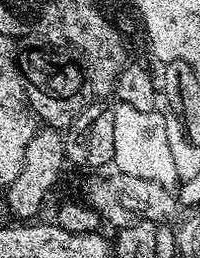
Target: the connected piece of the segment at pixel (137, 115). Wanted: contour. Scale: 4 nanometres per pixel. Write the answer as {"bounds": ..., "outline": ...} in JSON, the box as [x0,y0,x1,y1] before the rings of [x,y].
{"bounds":[113,102,178,189],"outline":[[[118,102],[113,107],[115,117],[115,145],[113,146],[113,163],[116,170],[123,175],[139,177],[143,174],[141,167],[149,167],[144,172],[147,181],[155,181],[170,189],[178,186],[177,159],[173,156],[173,147],[169,144],[169,127],[160,115],[160,110],[140,111],[131,105]]]}

